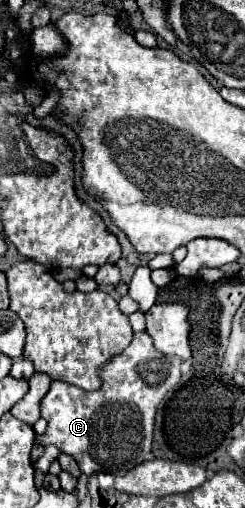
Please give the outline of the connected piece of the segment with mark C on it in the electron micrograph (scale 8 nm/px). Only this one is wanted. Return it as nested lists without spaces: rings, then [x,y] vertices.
[[[135,333],[129,347],[121,355],[113,357],[109,365],[101,369],[103,385],[99,391],[89,393],[69,383],[61,381],[51,383],[49,393],[41,401],[41,417],[47,419],[47,431],[37,441],[41,445],[55,445],[61,453],[71,455],[79,463],[81,471],[89,477],[95,473],[111,473],[111,475],[127,473],[129,469],[137,467],[151,455],[155,413],[162,401],[179,385],[181,379],[179,367],[181,367],[179,357],[159,353],[153,347],[153,339],[147,333]]]

